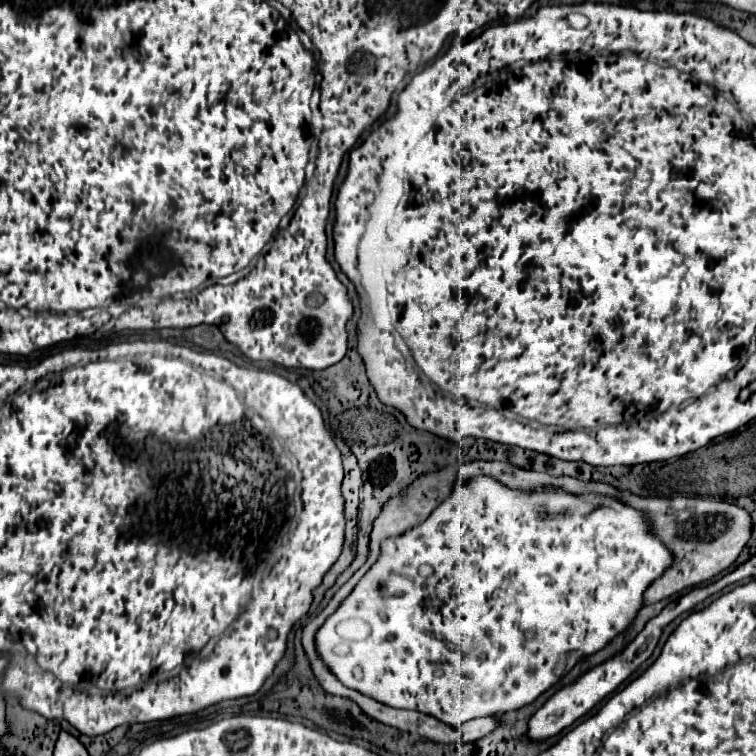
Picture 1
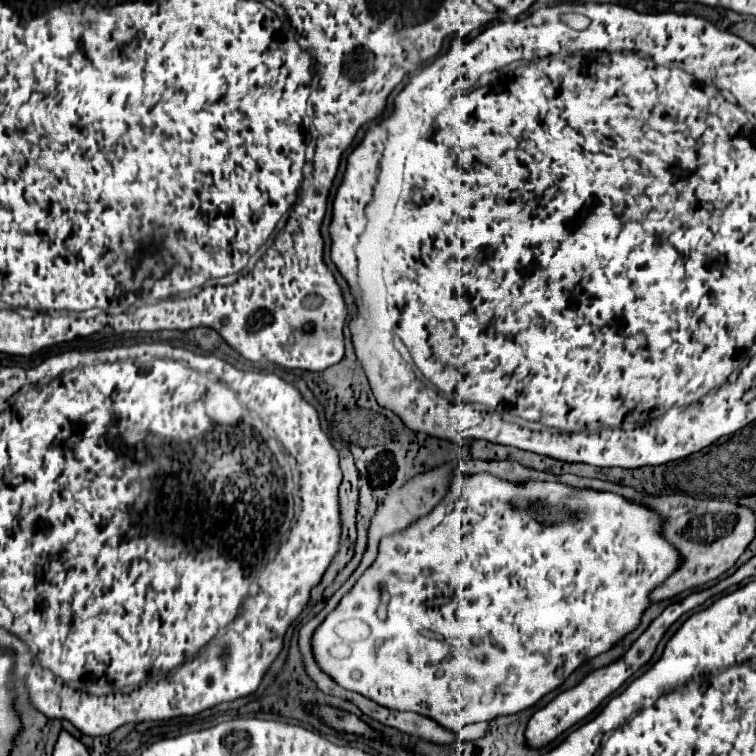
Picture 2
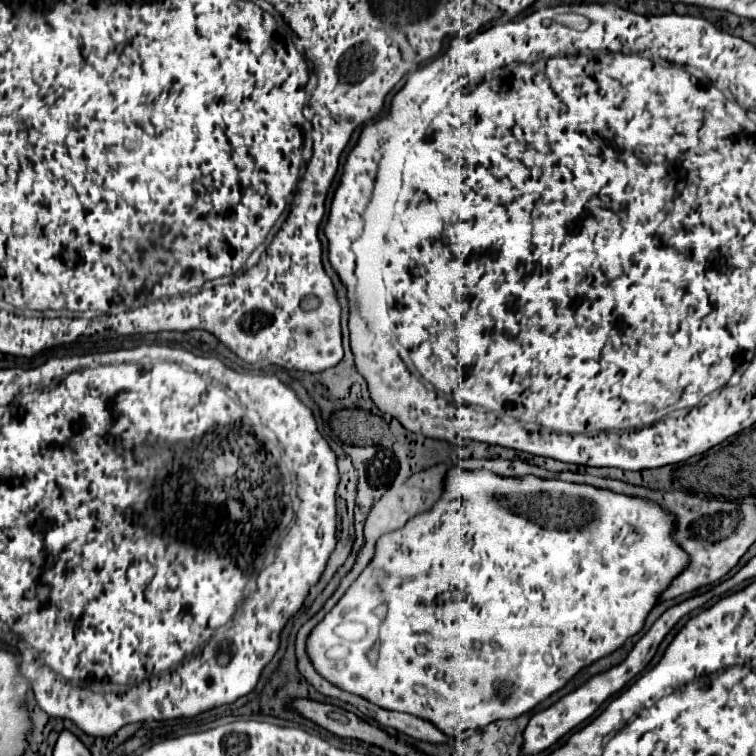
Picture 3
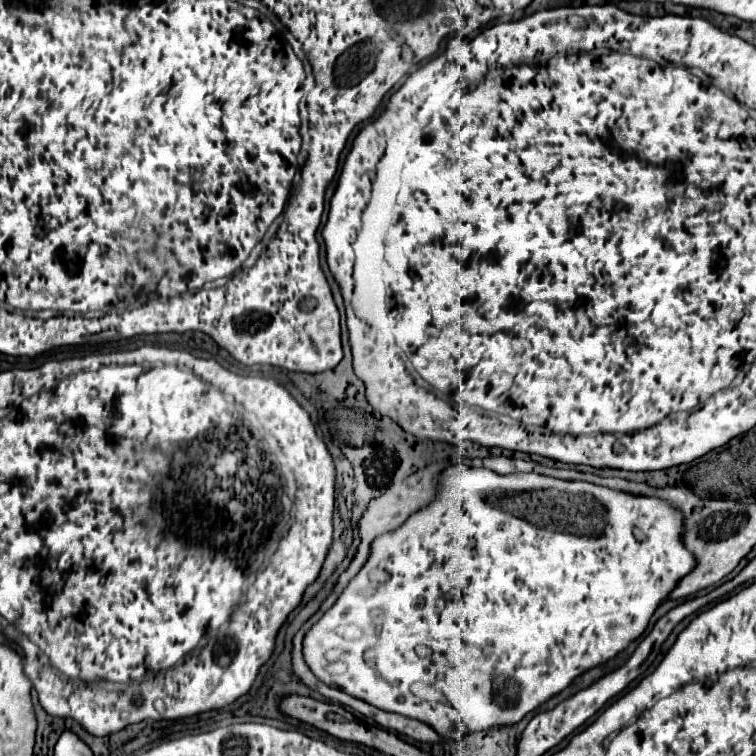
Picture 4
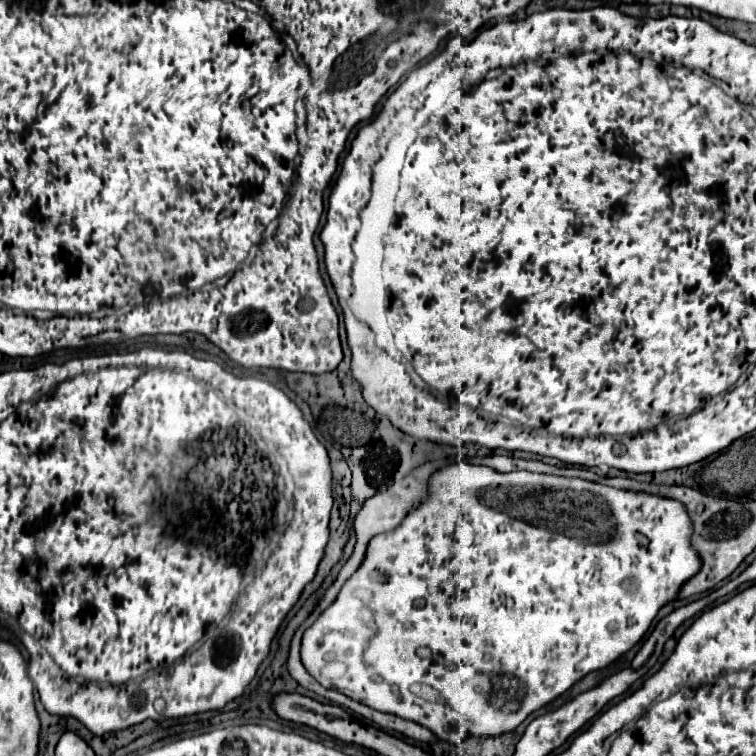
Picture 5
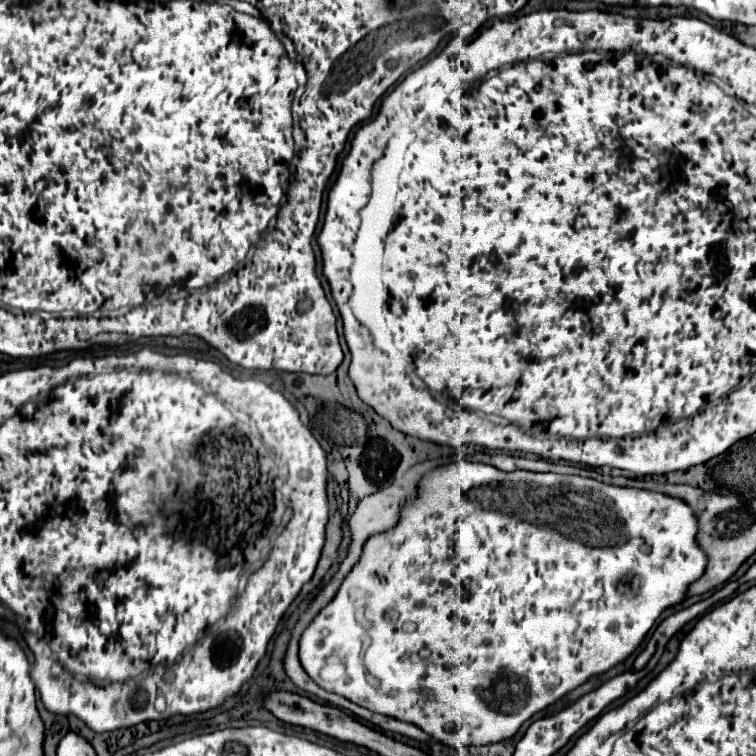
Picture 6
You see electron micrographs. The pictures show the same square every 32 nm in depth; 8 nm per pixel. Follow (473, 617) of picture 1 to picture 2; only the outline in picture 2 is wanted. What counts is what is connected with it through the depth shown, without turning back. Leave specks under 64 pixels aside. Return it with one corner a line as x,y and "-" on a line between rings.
484,472
476,476
456,474
446,498
424,520
408,526
404,532
380,540
380,552
376,562
354,584
348,596
340,600
336,610
332,610
326,620
316,628
312,636
312,650
316,662
342,688
354,690
362,696
370,696
370,700
376,700
378,704
384,704
388,708
424,714
458,734
460,728
470,722
494,720
496,716
516,714
528,706
534,706
544,694
558,688
584,660
612,648
622,636
626,636
638,626
642,612
650,604
648,592
656,588
656,584
660,584
664,576
670,576
670,570
676,568
676,564
680,564
680,554
662,538
658,516
650,508
628,502
622,496
594,490
572,490
558,482
514,486
504,480
496,480

